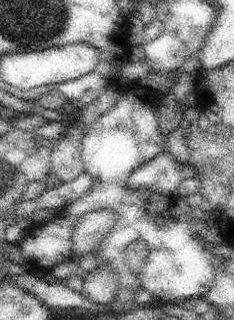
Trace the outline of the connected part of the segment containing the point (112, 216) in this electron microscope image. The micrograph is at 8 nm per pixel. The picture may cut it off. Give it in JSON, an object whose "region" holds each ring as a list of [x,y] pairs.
{"region":[[[101,209],[83,215],[73,231],[71,260],[79,265],[78,257],[93,254],[98,256],[101,243],[116,223],[116,213],[112,209]]]}

